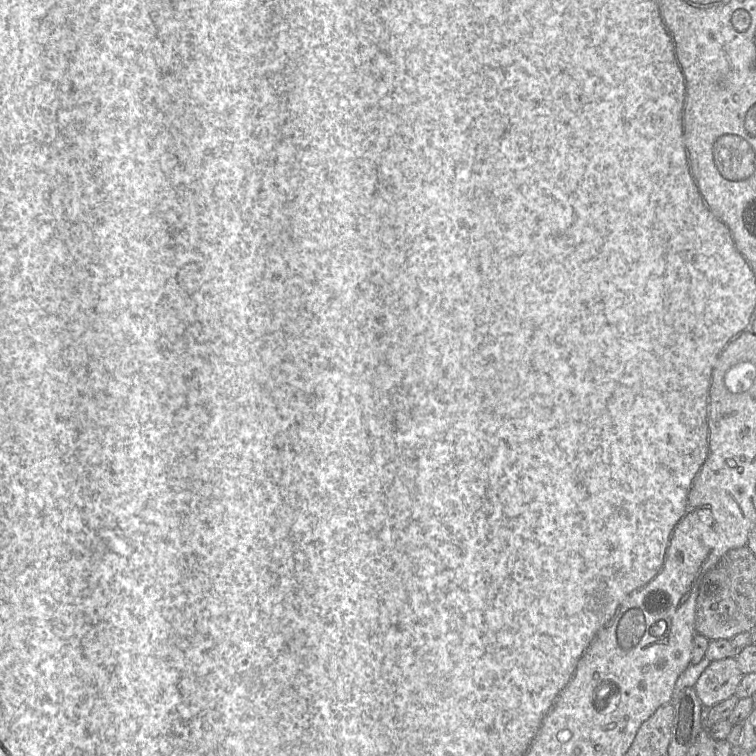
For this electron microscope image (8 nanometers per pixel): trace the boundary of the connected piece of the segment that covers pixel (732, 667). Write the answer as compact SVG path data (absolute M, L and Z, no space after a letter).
M735 657L711 661L694 685L697 696L706 709L736 693L744 674Z

